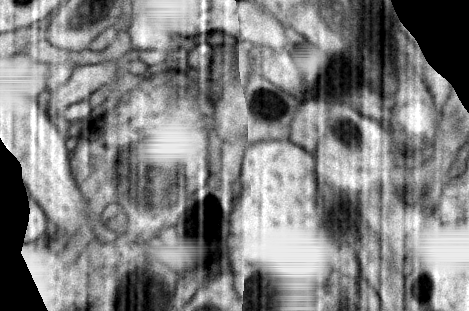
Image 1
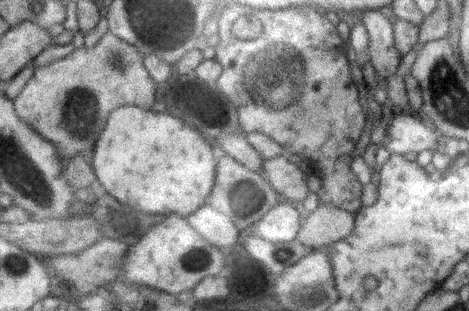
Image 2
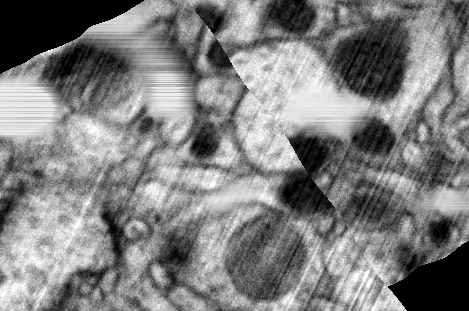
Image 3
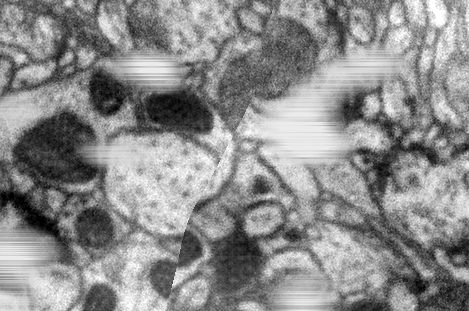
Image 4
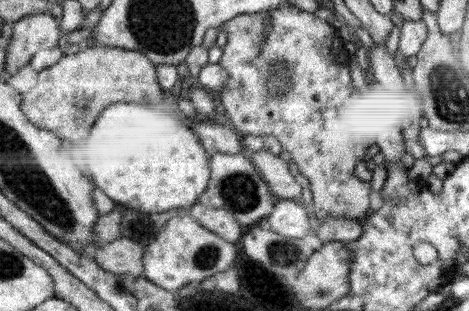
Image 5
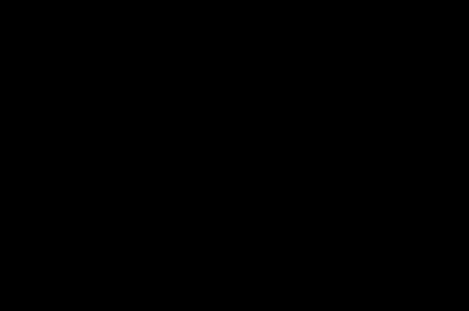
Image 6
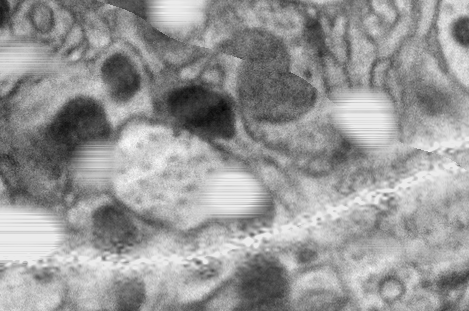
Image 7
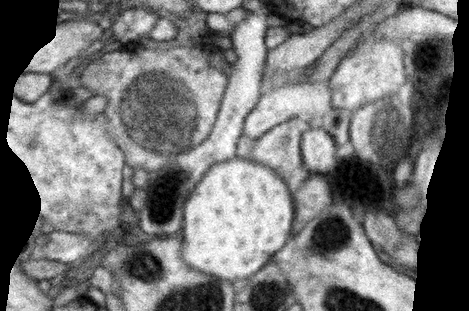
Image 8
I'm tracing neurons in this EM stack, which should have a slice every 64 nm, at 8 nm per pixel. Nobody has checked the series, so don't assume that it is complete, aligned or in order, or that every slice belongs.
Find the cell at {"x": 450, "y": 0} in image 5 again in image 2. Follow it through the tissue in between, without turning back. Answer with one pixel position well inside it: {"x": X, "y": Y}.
{"x": 436, "y": 26}

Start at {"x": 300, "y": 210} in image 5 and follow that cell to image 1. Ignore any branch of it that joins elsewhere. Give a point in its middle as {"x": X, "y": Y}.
{"x": 279, "y": 67}

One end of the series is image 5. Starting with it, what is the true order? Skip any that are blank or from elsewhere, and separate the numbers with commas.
5, 2, 1, 7, 3, 4, 8

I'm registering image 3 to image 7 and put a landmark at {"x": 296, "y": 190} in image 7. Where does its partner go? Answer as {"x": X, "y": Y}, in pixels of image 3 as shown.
{"x": 187, "y": 185}

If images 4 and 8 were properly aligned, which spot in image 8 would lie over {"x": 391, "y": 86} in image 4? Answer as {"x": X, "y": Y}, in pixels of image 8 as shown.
{"x": 205, "y": 0}

